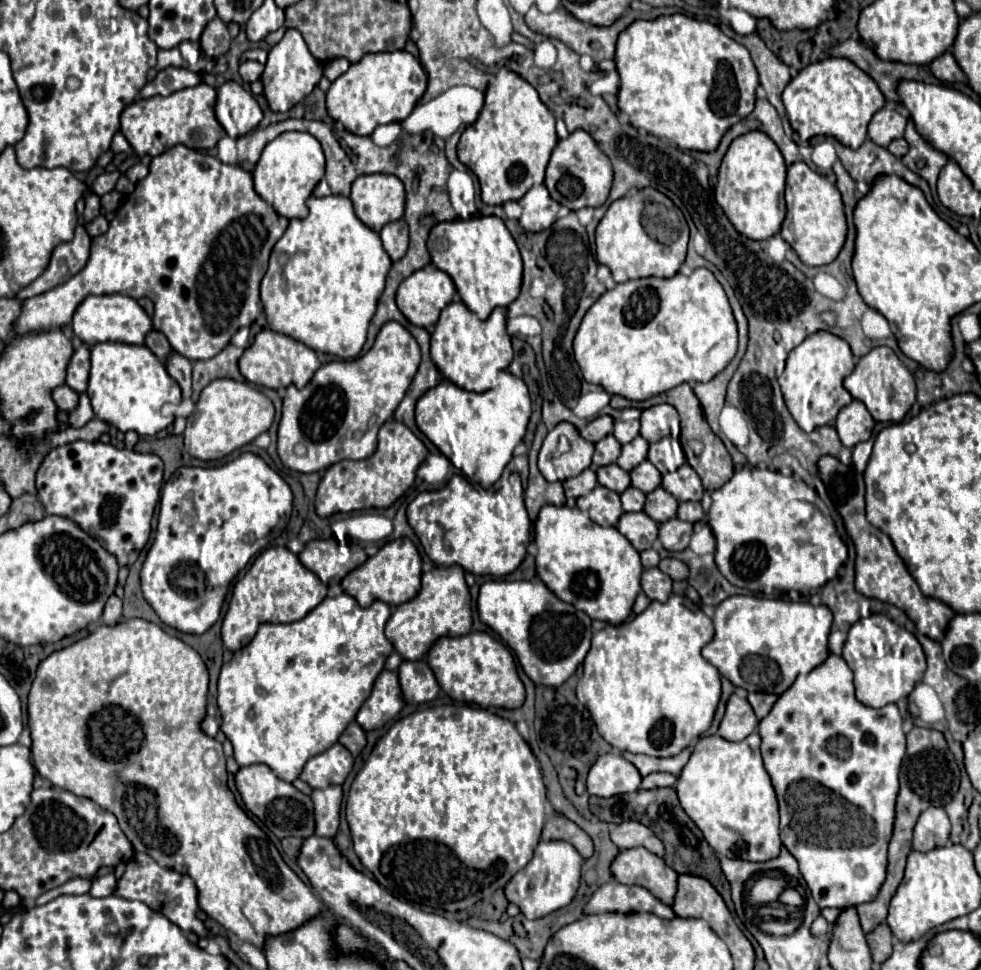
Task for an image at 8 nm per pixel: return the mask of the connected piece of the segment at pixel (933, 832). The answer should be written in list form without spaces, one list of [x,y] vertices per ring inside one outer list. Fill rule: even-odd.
[[[930,806],[924,810],[914,826],[914,850],[928,852],[938,846],[946,846],[950,836],[950,820],[942,808]]]

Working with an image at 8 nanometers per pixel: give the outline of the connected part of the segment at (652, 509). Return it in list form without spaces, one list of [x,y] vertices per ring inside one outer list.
[[[658,486],[656,490],[652,490],[650,494],[646,494],[646,504],[644,504],[644,512],[656,520],[658,524],[664,520],[670,520],[676,516],[678,510],[678,500],[668,494],[662,486]]]

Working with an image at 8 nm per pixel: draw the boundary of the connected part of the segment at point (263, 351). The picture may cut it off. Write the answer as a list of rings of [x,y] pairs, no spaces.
[[[262,328],[256,336],[254,342],[244,350],[244,354],[240,356],[240,372],[242,376],[258,386],[266,386],[266,388],[286,388],[290,384],[294,384],[296,388],[302,388],[304,384],[308,384],[308,380],[314,376],[316,368],[320,368],[320,360],[316,356],[316,352],[312,348],[308,348],[306,344],[274,332],[270,328]]]

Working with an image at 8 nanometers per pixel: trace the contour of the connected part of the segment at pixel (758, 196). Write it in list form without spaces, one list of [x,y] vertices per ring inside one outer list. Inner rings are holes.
[[[752,130],[738,136],[726,150],[720,164],[714,198],[742,236],[766,240],[780,232],[780,224],[786,214],[784,182],[786,164],[774,140],[768,140],[768,136],[760,130]]]

